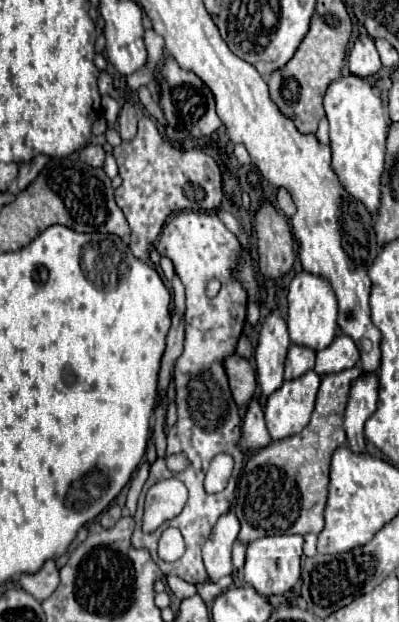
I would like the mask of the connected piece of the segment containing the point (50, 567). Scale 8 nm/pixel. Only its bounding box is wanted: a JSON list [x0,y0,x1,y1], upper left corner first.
[21,559,59,601]

